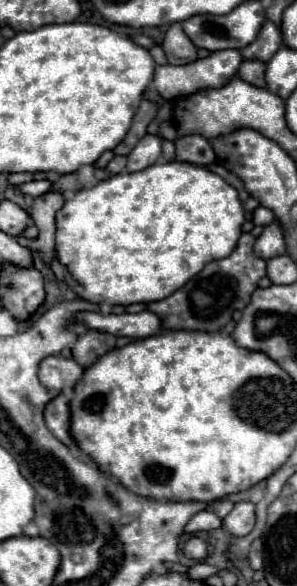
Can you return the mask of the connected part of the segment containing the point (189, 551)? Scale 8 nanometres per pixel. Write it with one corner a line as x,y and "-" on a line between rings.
192,536
192,538
188,538
186,540
186,544
184,544
184,556
186,558
194,558
194,560
202,560
204,556
206,556
206,542
204,540
200,540
200,538
196,538
196,536

